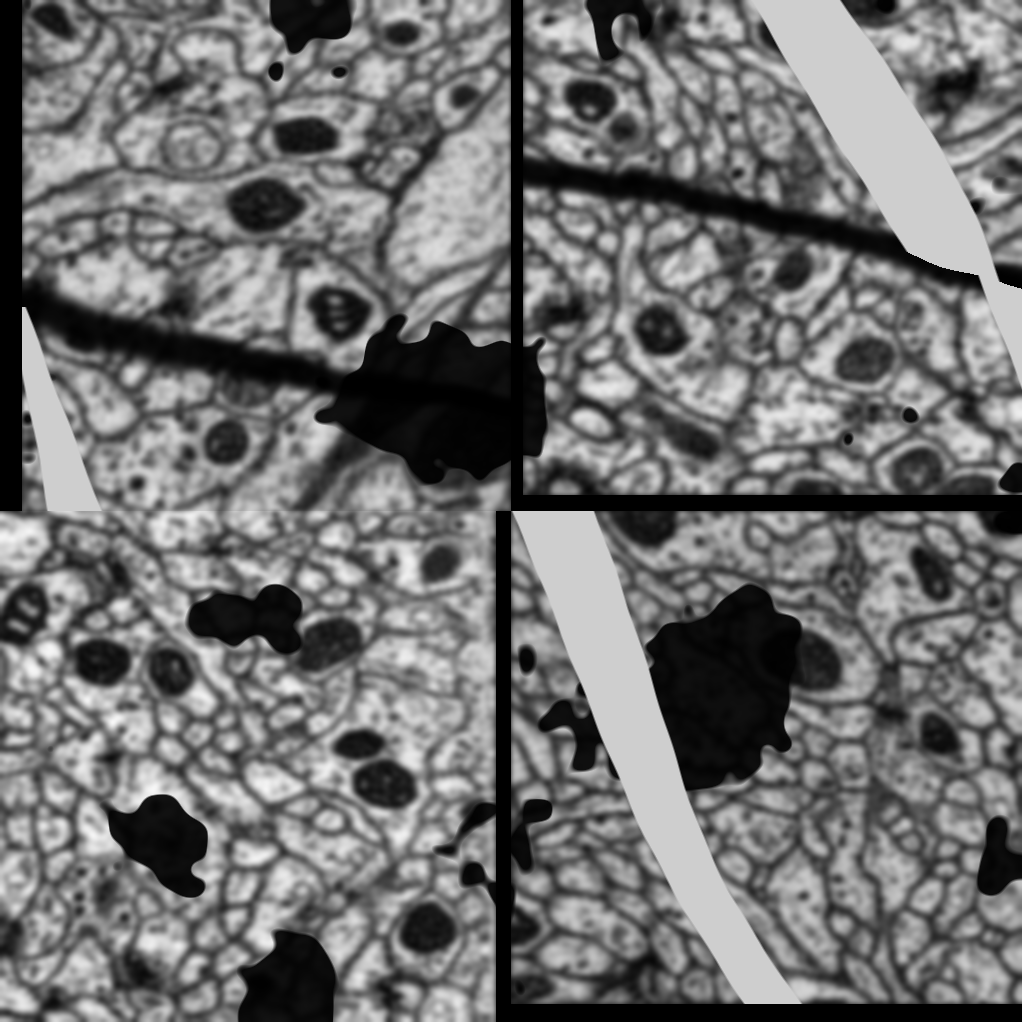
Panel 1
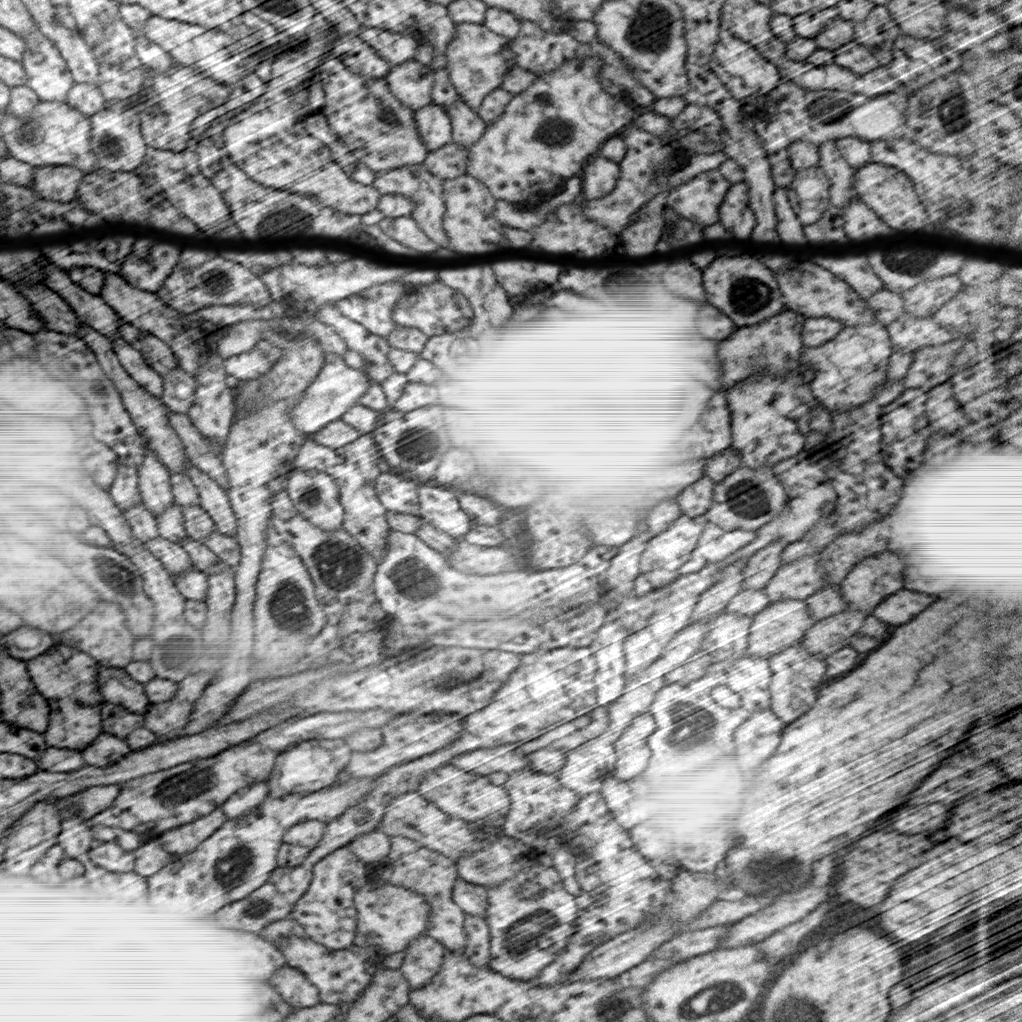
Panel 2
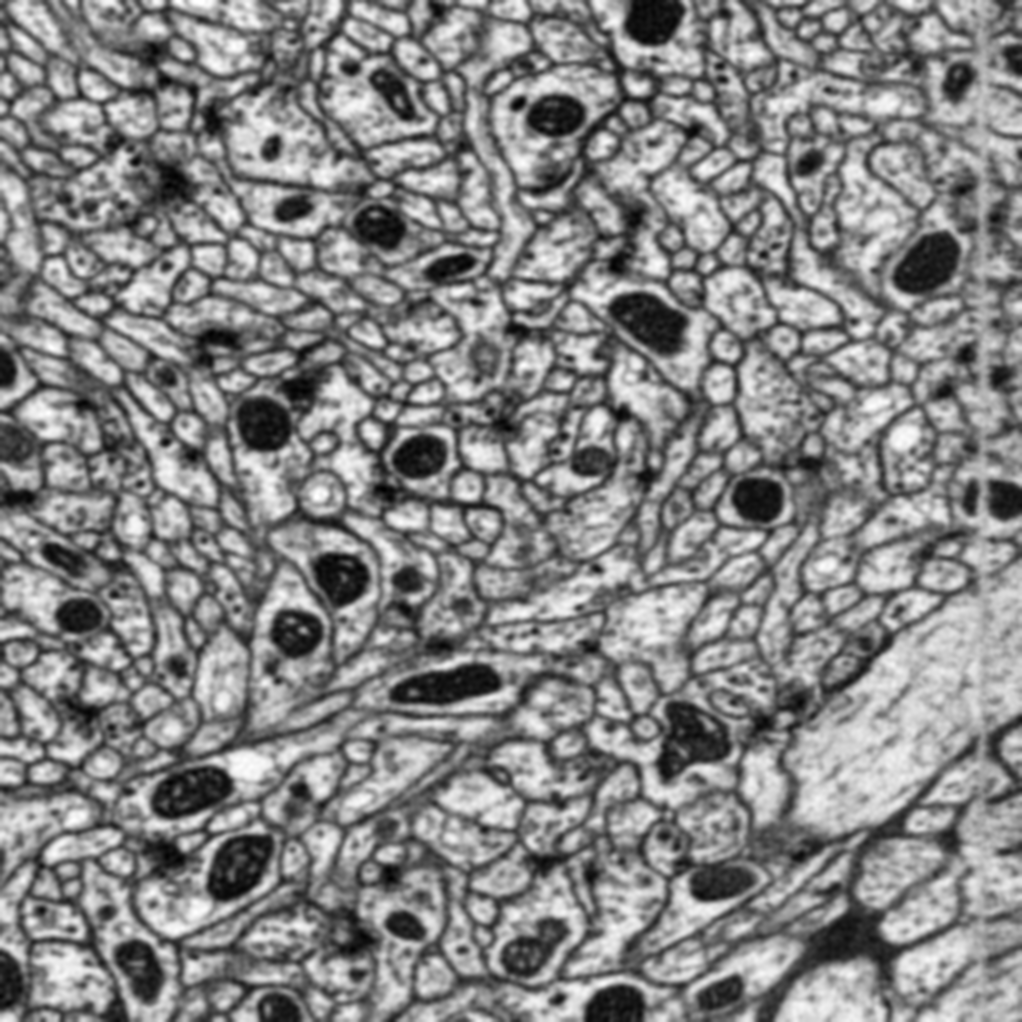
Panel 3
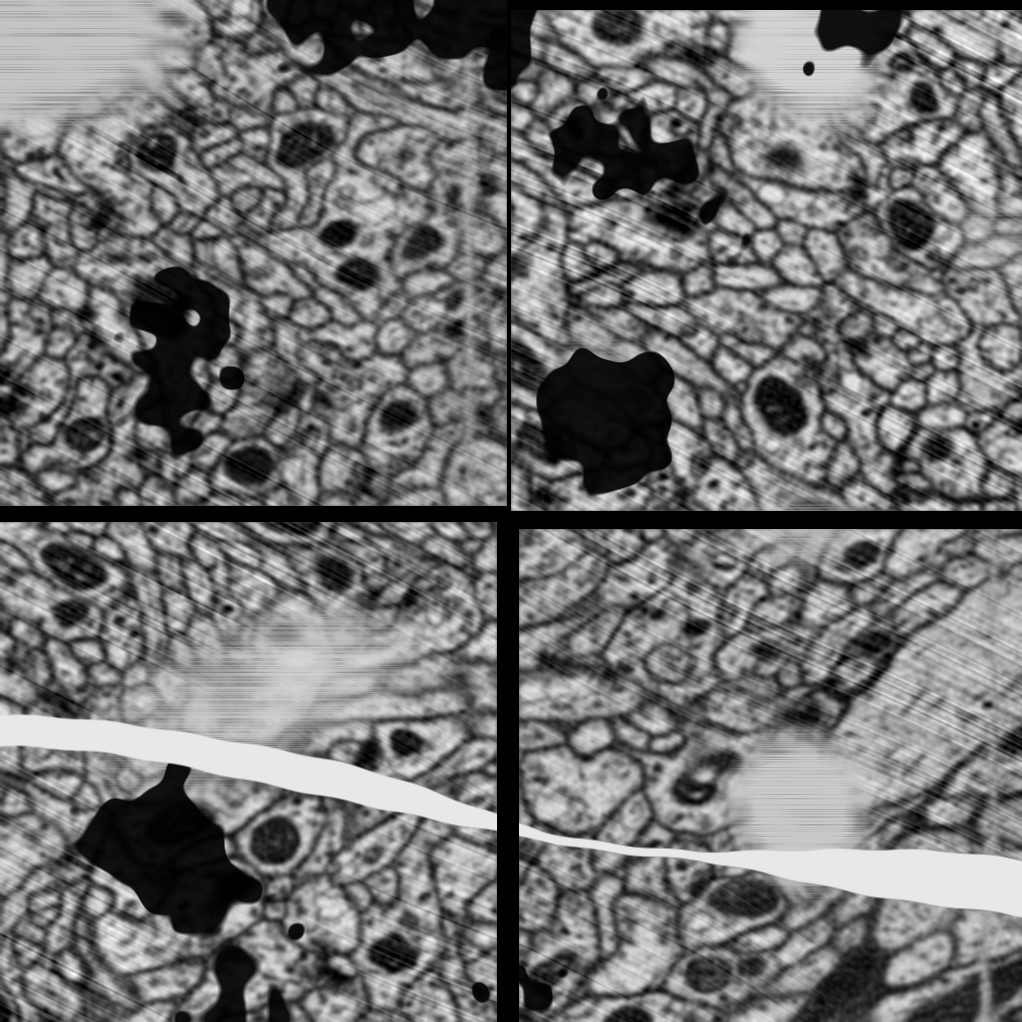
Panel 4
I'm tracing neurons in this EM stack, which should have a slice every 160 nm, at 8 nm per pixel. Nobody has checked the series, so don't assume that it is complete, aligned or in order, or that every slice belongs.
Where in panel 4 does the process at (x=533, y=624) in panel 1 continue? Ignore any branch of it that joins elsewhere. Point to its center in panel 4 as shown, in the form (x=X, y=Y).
(x=555, y=88)

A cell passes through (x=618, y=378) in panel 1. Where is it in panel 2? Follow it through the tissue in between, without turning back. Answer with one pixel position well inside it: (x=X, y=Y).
(x=240, y=858)

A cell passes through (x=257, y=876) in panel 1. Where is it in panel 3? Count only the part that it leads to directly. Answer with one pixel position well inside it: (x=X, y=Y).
(x=720, y=382)

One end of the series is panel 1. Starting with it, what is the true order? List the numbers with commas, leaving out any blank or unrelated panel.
1, 4, 3, 2

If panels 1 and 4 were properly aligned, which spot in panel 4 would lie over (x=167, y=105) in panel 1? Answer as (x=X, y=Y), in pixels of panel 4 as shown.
(x=656, y=617)

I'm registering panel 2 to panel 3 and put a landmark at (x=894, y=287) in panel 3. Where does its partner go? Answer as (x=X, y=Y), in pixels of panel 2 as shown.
(x=894, y=260)

